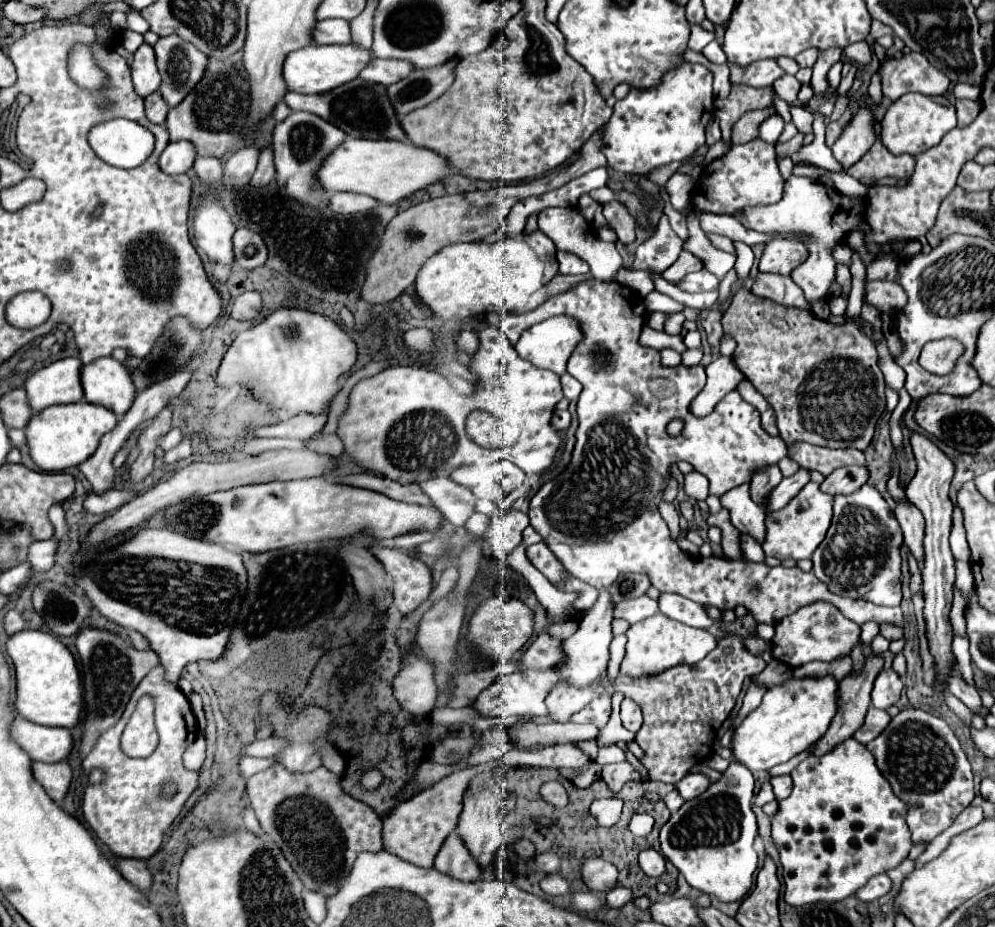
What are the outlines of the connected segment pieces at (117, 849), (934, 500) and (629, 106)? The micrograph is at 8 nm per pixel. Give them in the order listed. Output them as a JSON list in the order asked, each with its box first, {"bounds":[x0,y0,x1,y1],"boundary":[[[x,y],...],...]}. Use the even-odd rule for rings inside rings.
[{"bounds":[82,665,198,859],"boundary":[[[162,665],[154,667],[142,681],[140,687],[132,693],[132,699],[122,715],[122,719],[108,729],[96,743],[96,747],[90,751],[88,757],[84,757],[82,767],[86,771],[102,769],[106,773],[104,787],[88,787],[84,795],[84,817],[98,835],[98,839],[108,845],[108,849],[114,855],[120,857],[132,857],[132,859],[150,859],[154,853],[158,853],[164,831],[172,825],[172,821],[182,811],[188,797],[198,787],[198,771],[188,771],[182,763],[182,753],[186,747],[198,736],[196,717],[192,715],[192,709],[186,695],[164,681],[164,669]],[[142,695],[152,695],[155,703],[155,726],[160,733],[160,745],[158,749],[146,757],[146,759],[132,759],[120,751],[120,735],[134,711],[136,701]],[[166,783],[176,785],[176,793],[172,797],[162,795],[162,787]]]},{"bounds":[906,433,954,683],"boundary":[[[910,433],[910,445],[916,459],[916,475],[912,477],[910,485],[906,487],[906,497],[910,503],[914,503],[924,519],[926,519],[926,537],[924,537],[924,549],[926,549],[926,563],[922,569],[922,591],[926,599],[924,617],[928,625],[928,639],[930,649],[936,661],[938,677],[946,683],[948,679],[948,659],[954,659],[950,643],[952,643],[952,627],[948,621],[950,607],[952,607],[952,585],[954,585],[954,557],[948,545],[948,535],[952,529],[952,501],[948,499],[948,485],[954,475],[954,463],[952,459],[926,435]]]},{"bounds":[602,63,714,175],"boundary":[[[682,63],[676,71],[670,71],[670,75],[664,77],[664,83],[656,91],[630,91],[628,97],[614,105],[614,113],[602,133],[602,153],[606,155],[608,167],[622,173],[646,175],[648,171],[660,165],[690,157],[706,141],[704,129],[708,121],[714,117],[712,113],[714,113],[712,73],[704,65]]]}]

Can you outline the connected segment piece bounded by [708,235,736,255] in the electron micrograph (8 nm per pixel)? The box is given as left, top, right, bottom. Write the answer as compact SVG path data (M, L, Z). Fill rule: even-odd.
M708 235L708 237L710 237L710 241L712 241L718 249L736 255L736 247L734 247L734 243L732 243L728 237L724 237L724 235Z

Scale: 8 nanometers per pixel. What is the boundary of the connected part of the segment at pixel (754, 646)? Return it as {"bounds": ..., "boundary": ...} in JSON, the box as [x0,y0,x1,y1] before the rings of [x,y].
{"bounds":[744,637,768,655],"boundary":[[[748,637],[748,639],[744,639],[744,647],[748,649],[748,653],[756,655],[760,651],[766,651],[768,643],[764,639],[760,639],[760,637]]]}

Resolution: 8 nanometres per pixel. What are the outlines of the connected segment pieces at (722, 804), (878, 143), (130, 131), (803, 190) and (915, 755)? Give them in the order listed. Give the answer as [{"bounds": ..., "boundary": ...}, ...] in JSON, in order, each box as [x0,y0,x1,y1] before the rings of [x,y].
[{"bounds":[660,761,758,903],"boundary":[[[732,761],[720,781],[712,783],[704,795],[686,801],[660,829],[662,855],[678,867],[694,889],[726,903],[738,901],[750,891],[758,863],[754,851],[758,825],[752,813],[752,795],[752,773],[744,765]]]},{"bounds":[848,119,914,187],"boundary":[[[876,119],[876,127],[874,129],[876,129],[874,145],[868,149],[868,153],[858,163],[854,163],[848,169],[848,175],[852,175],[854,179],[858,179],[866,187],[874,185],[876,181],[884,179],[884,177],[904,179],[904,177],[912,175],[914,157],[912,155],[892,155],[882,145],[882,139],[880,139],[880,119]]]},{"bounds":[88,119,154,169],"boundary":[[[112,119],[92,127],[88,141],[102,161],[124,169],[142,165],[154,149],[154,135],[126,119]]]},{"bounds":[740,177,870,303],"boundary":[[[792,177],[784,185],[784,195],[778,203],[768,207],[748,207],[748,211],[742,211],[740,221],[744,227],[754,231],[766,231],[766,233],[778,233],[782,239],[790,235],[804,235],[808,259],[794,269],[794,283],[804,291],[804,297],[814,303],[828,297],[828,291],[836,279],[836,265],[832,251],[836,245],[846,241],[846,235],[850,231],[870,231],[870,225],[866,221],[866,201],[862,197],[848,197],[834,187],[824,185],[820,179],[798,179]]]},{"bounds":[868,709,974,843],"boundary":[[[902,709],[884,733],[870,741],[868,751],[874,755],[880,773],[892,785],[894,795],[908,805],[906,821],[912,831],[912,841],[930,843],[946,831],[954,819],[974,799],[972,767],[948,723],[920,709]]]}]

